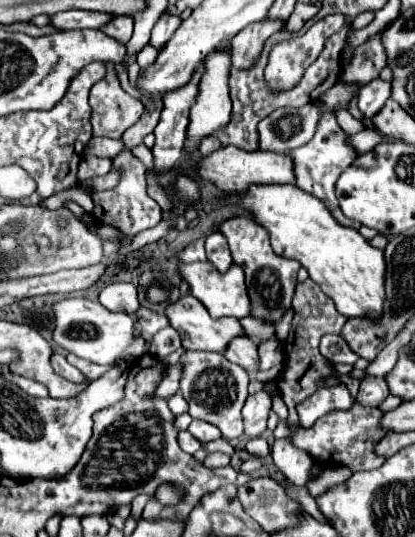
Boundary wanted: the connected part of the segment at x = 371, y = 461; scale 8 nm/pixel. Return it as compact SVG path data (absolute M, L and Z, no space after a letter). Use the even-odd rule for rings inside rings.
M354 402L350 406L350 410L334 410L322 418L318 418L318 422L310 430L298 428L298 432L294 434L294 444L298 448L302 448L304 452L308 452L312 456L314 464L318 464L320 468L346 466L352 472L374 470L386 462L386 456L376 454L378 442L388 434L388 430L382 428L382 424L380 424L382 416L384 416L384 412L380 408L366 408L358 402Z

